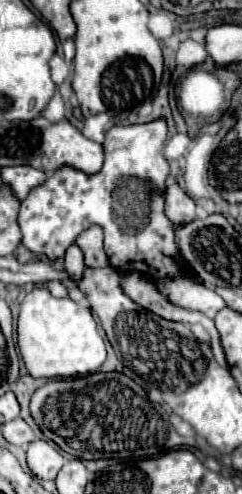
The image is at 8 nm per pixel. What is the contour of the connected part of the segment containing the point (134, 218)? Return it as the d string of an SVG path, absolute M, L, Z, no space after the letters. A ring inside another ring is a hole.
M165 120L137 126L113 126L105 138L105 164L101 172L89 176L63 166L21 202L17 216L21 244L33 254L57 260L63 258L63 252L73 242L69 232L83 232L91 224L99 224L105 232L105 254L113 268L149 274L171 304L185 310L199 310L205 316L215 318L225 302L213 288L185 270L175 242L175 226L163 210L165 182L169 176L169 164L163 156L163 144L167 138ZM131 178L143 180L143 190L141 186L139 190L137 186L129 186ZM121 198L129 198L133 202L133 212L127 210L125 202L121 204Z

